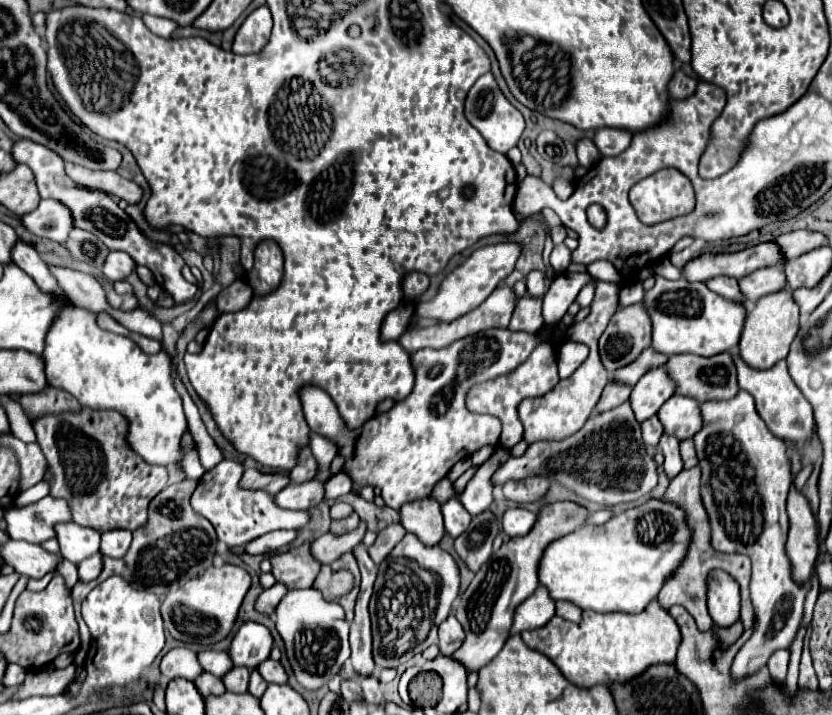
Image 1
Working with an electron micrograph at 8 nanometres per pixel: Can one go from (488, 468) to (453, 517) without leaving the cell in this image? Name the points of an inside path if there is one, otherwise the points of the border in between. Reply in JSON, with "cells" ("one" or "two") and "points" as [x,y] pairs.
{"cells":"two","points":[[459,498],[459,500],[462,502],[462,505],[464,505],[464,507],[466,508],[466,511],[469,511],[470,515],[472,516]]}

